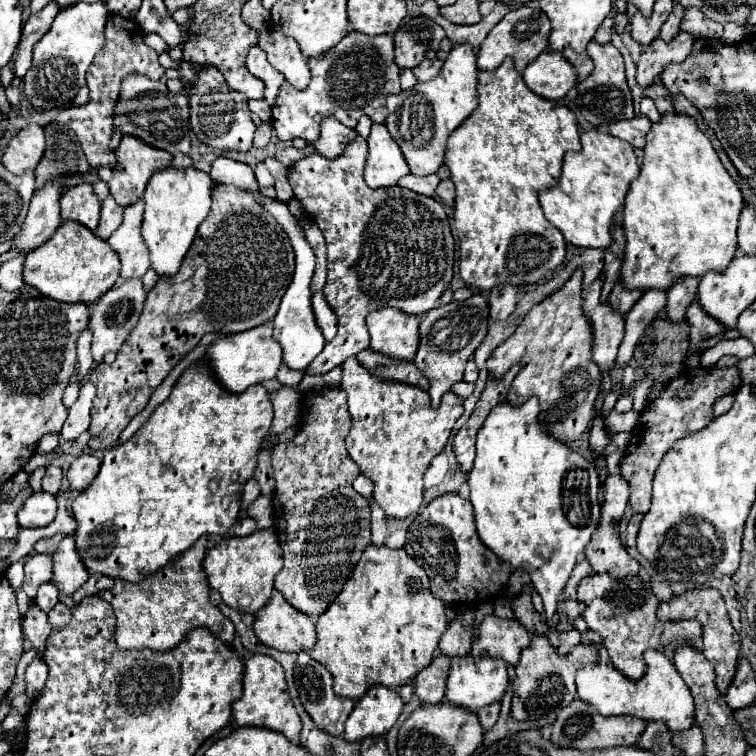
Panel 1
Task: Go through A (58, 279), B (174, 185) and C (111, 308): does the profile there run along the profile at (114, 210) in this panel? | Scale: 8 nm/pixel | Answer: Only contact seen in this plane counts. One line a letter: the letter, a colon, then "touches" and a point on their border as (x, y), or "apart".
A: touches (98, 236)
B: apart
C: apart

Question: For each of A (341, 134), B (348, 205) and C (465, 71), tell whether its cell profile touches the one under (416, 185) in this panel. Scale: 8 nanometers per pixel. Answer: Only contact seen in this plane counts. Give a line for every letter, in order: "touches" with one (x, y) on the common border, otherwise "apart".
A: apart
B: touches (415, 191)
C: touches (421, 176)

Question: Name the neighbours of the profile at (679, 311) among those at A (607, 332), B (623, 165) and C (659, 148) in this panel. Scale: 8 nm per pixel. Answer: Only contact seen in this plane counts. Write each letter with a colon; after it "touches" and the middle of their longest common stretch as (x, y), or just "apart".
A: apart
B: apart
C: touches (679, 278)

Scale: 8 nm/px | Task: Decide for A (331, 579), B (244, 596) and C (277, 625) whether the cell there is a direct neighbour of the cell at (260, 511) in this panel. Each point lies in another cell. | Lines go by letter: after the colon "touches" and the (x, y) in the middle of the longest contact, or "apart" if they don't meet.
A: touches (272, 512)
B: touches (265, 529)
C: apart

